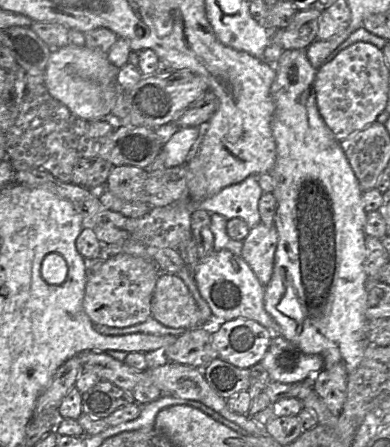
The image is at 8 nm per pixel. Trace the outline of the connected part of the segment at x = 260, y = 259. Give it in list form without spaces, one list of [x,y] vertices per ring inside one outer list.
[[[262,222],[251,228],[243,240],[241,257],[247,262],[263,286],[267,286],[271,280],[277,245],[276,227],[267,226]]]

